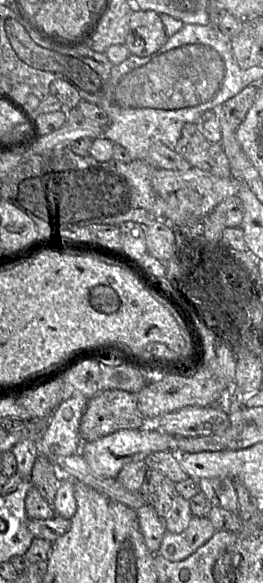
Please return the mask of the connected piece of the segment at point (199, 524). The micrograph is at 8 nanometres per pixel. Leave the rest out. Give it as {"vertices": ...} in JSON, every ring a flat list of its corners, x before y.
{"vertices":[[193,516,183,532,165,532,158,553,169,561,182,561,204,545,215,532,216,529,208,517]]}

